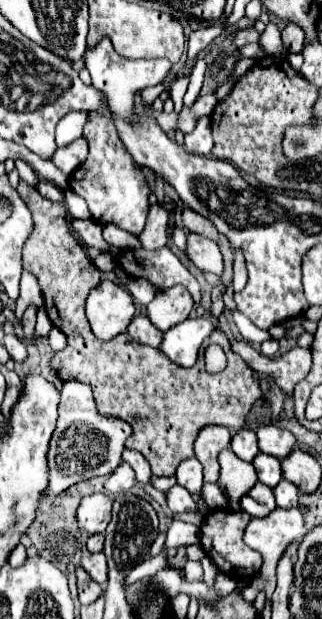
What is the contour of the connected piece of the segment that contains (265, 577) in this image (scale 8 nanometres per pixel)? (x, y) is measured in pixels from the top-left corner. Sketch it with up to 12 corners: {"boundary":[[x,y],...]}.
{"boundary":[[274,509],[248,523],[244,541],[264,557],[258,587],[242,591],[258,589],[276,585],[276,565],[294,539],[306,535],[298,509]]}

